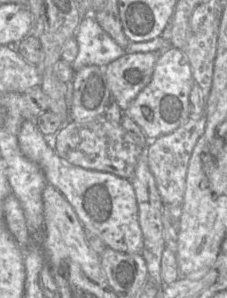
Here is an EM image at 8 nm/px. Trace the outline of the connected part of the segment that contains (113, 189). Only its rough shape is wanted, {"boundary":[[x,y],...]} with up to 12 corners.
{"boundary":[[33,119],[18,134],[84,229],[113,250],[141,253],[132,182],[73,165]]}

